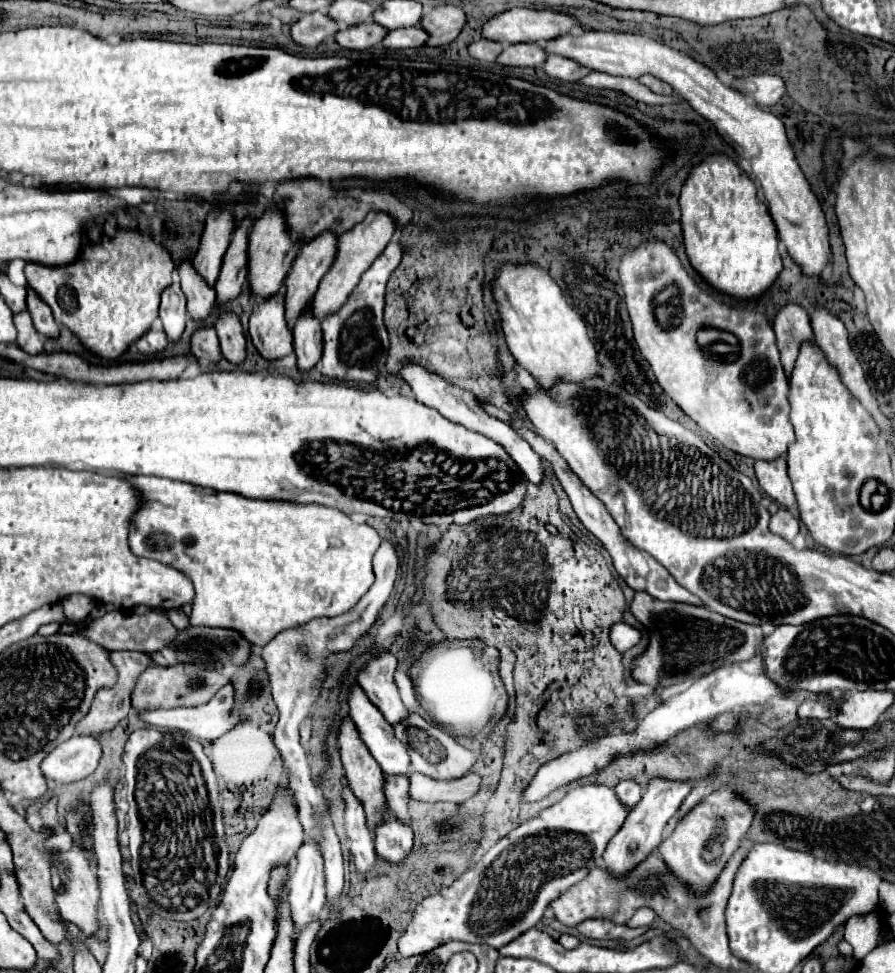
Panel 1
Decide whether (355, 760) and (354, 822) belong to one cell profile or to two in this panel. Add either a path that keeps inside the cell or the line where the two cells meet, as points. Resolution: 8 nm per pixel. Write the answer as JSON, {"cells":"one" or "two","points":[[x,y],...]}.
{"cells":"two","points":[[345,775],[351,790],[363,803],[367,826],[372,831]]}

